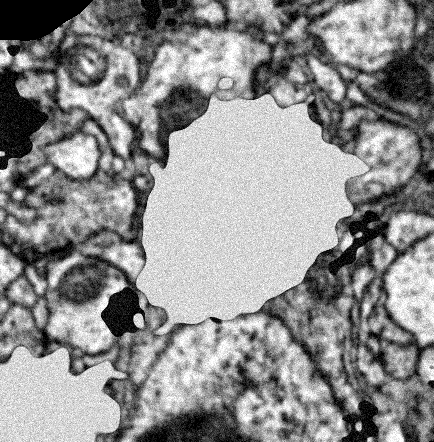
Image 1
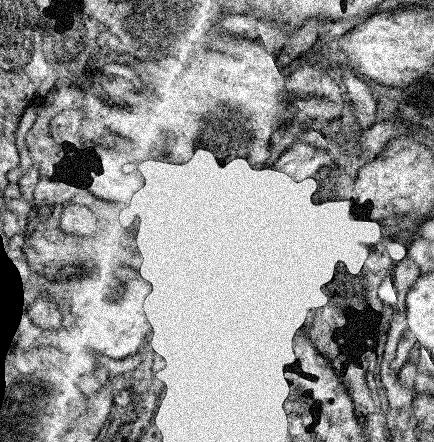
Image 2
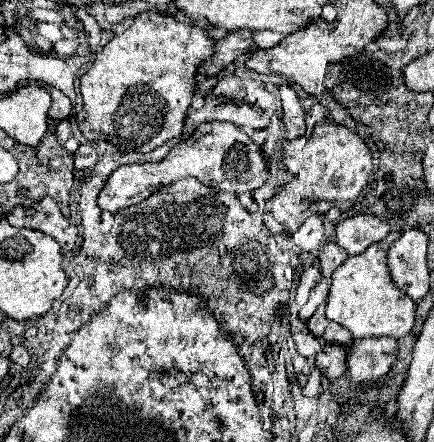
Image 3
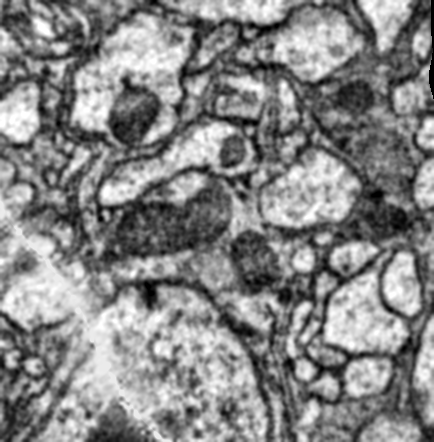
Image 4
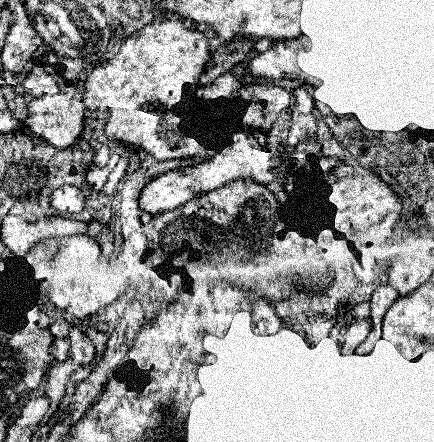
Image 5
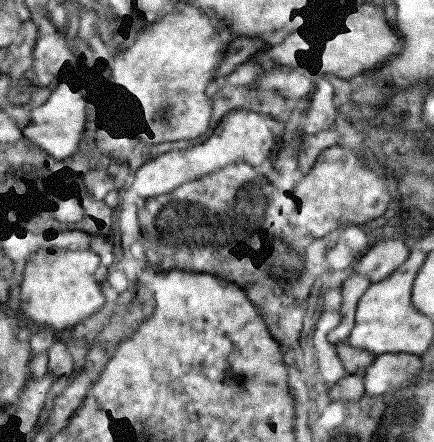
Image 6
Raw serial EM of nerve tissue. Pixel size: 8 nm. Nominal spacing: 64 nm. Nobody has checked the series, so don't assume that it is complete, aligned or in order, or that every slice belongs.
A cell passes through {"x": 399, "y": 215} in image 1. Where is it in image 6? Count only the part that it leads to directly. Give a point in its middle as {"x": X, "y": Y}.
{"x": 380, "y": 262}

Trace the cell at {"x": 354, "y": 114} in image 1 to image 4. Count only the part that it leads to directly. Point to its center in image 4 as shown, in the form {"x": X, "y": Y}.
{"x": 287, "y": 146}

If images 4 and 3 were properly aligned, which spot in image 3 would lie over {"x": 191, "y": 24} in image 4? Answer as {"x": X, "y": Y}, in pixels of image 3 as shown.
{"x": 199, "y": 33}

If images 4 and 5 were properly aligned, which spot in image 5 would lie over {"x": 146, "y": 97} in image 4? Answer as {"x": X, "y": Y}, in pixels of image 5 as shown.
{"x": 164, "y": 100}

